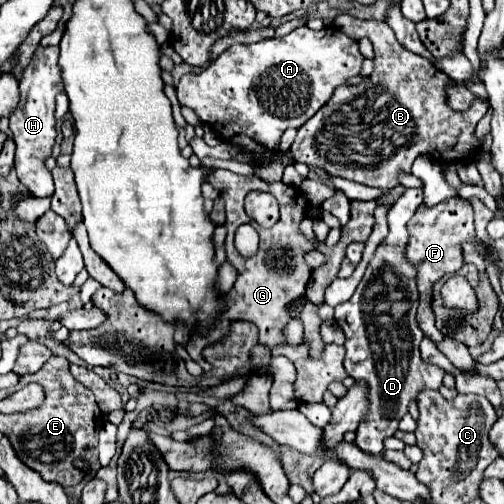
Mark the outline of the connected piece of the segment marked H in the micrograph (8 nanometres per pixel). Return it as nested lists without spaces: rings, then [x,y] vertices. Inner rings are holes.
[[[39,46],[35,50],[33,62],[25,68],[23,78],[19,80],[19,90],[21,90],[21,102],[15,114],[9,118],[9,126],[17,144],[17,154],[15,154],[15,172],[19,182],[37,198],[53,196],[53,176],[49,168],[45,166],[45,160],[51,156],[53,146],[55,146],[55,94],[63,92],[63,78],[61,78],[61,68],[59,68],[59,48],[57,46]]]

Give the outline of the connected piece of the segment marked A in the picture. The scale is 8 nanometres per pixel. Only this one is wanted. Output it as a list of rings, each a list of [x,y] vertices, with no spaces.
[[[301,26],[301,28],[293,30],[291,34],[287,34],[285,38],[269,38],[269,40],[265,40],[265,42],[255,42],[255,44],[249,44],[249,46],[231,46],[229,50],[225,50],[225,52],[221,54],[221,58],[217,58],[217,62],[211,62],[205,70],[201,70],[201,72],[197,72],[197,74],[187,74],[187,76],[183,76],[183,80],[181,80],[179,86],[177,86],[177,98],[179,98],[179,104],[181,104],[181,106],[191,108],[191,110],[199,116],[201,122],[209,124],[209,126],[217,132],[217,136],[219,136],[221,140],[225,140],[225,142],[229,142],[229,144],[233,144],[233,146],[239,146],[243,152],[249,152],[249,154],[255,154],[255,156],[261,156],[263,160],[267,160],[267,162],[257,162],[257,160],[253,162],[253,172],[255,172],[257,178],[261,178],[261,180],[265,180],[265,182],[281,182],[285,166],[279,162],[279,154],[281,154],[281,152],[279,152],[279,140],[281,140],[283,132],[285,132],[287,128],[299,128],[299,126],[303,126],[321,106],[327,104],[327,100],[331,98],[331,94],[333,94],[333,90],[335,90],[337,86],[345,84],[347,78],[359,74],[361,64],[363,64],[363,56],[361,56],[361,52],[359,52],[357,40],[345,36],[339,28],[327,26],[327,28],[319,30],[319,32],[313,32],[313,30],[309,30],[307,26]]]

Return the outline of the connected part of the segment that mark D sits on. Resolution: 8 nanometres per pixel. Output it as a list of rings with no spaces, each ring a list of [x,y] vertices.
[[[407,188],[391,206],[387,214],[387,238],[377,246],[351,300],[335,306],[335,320],[347,336],[345,370],[355,382],[363,382],[369,388],[369,412],[363,416],[355,440],[355,446],[367,454],[381,454],[385,436],[397,432],[397,424],[407,414],[409,402],[417,398],[421,388],[437,390],[445,376],[445,370],[421,360],[419,342],[423,340],[423,330],[417,324],[417,270],[405,256],[405,246],[409,242],[407,222],[413,218],[421,202],[423,190]]]

